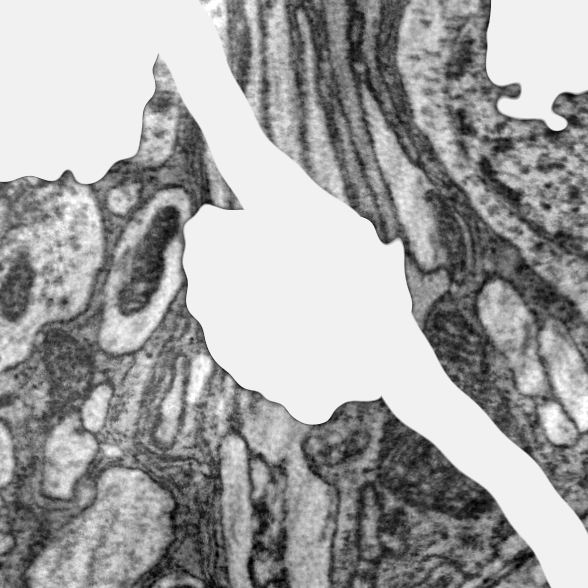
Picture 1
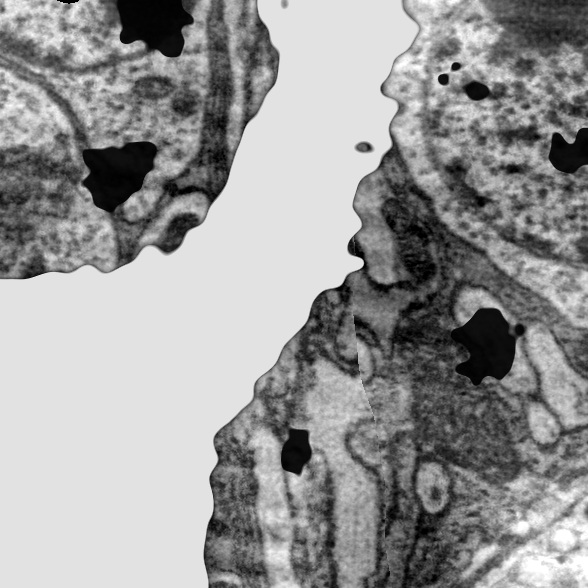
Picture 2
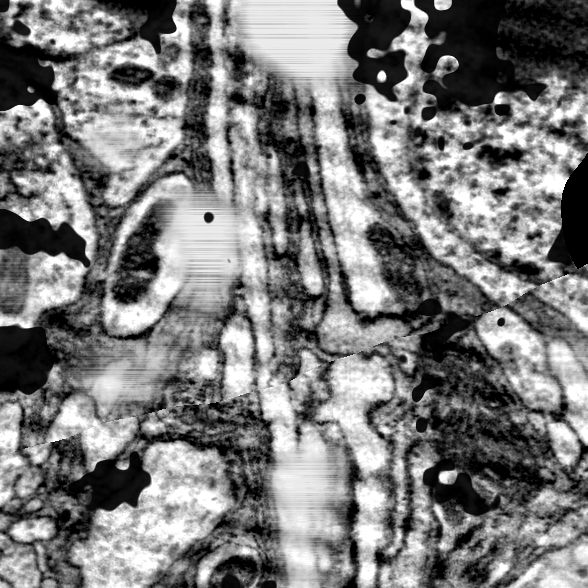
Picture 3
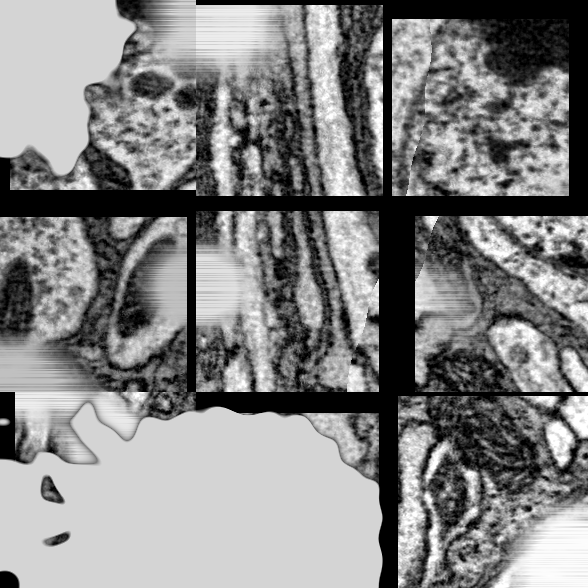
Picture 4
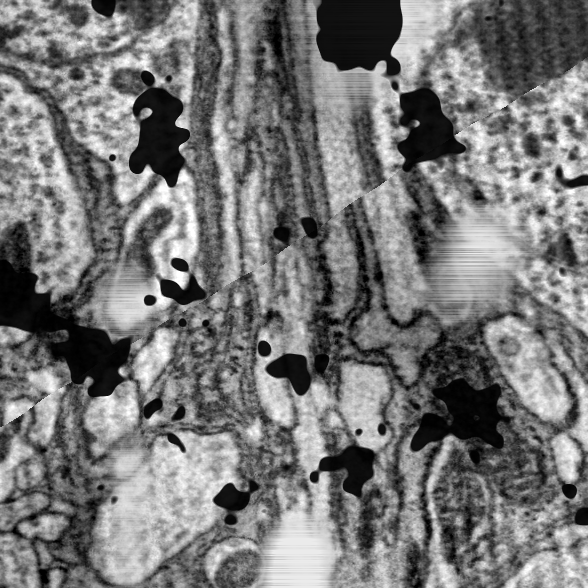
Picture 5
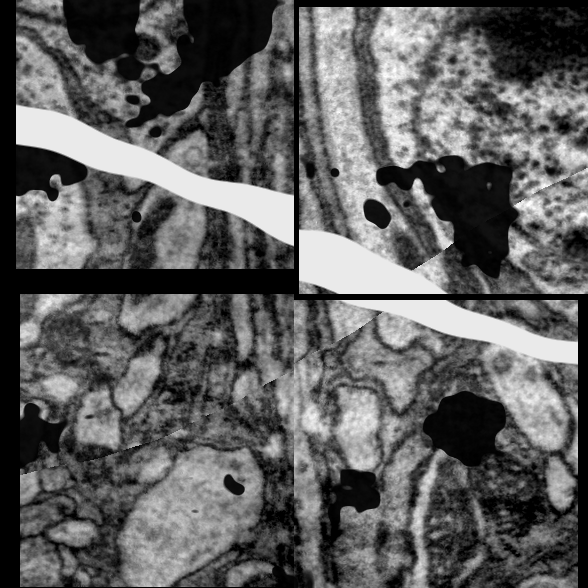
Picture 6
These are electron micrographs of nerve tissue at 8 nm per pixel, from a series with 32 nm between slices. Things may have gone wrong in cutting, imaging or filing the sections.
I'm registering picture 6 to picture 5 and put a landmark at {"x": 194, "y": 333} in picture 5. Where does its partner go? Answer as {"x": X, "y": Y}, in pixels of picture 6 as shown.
{"x": 172, "y": 368}

